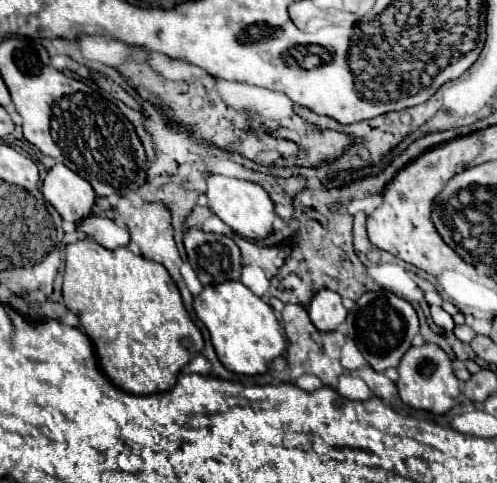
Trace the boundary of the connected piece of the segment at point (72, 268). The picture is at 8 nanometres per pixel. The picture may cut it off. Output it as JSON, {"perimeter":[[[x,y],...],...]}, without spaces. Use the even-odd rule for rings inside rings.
{"perimeter":[[[82,239],[66,247],[66,263],[62,277],[62,295],[66,307],[80,315],[82,329],[92,339],[98,363],[102,371],[110,377],[110,381],[116,387],[134,395],[152,395],[172,389],[180,369],[198,353],[196,347],[198,343],[202,343],[202,335],[192,323],[188,311],[184,309],[180,291],[168,271],[156,261],[134,255],[128,247],[118,247],[110,251],[96,241]],[[182,339],[194,341],[192,349],[184,347],[180,343]]]}

